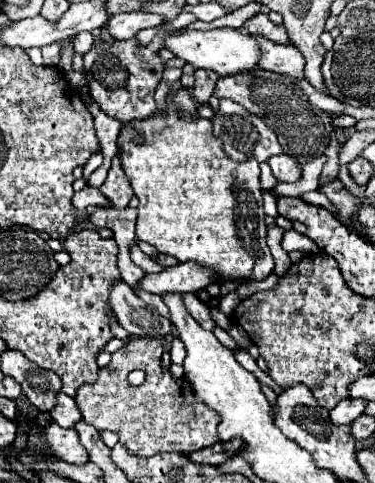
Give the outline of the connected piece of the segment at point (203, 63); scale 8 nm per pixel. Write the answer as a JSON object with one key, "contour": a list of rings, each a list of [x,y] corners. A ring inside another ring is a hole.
{"contour":[[[211,29],[211,31],[177,31],[165,35],[165,49],[169,49],[175,57],[191,63],[195,69],[209,69],[217,75],[233,75],[239,71],[249,71],[257,67],[259,49],[255,39],[249,33],[239,29]]]}

